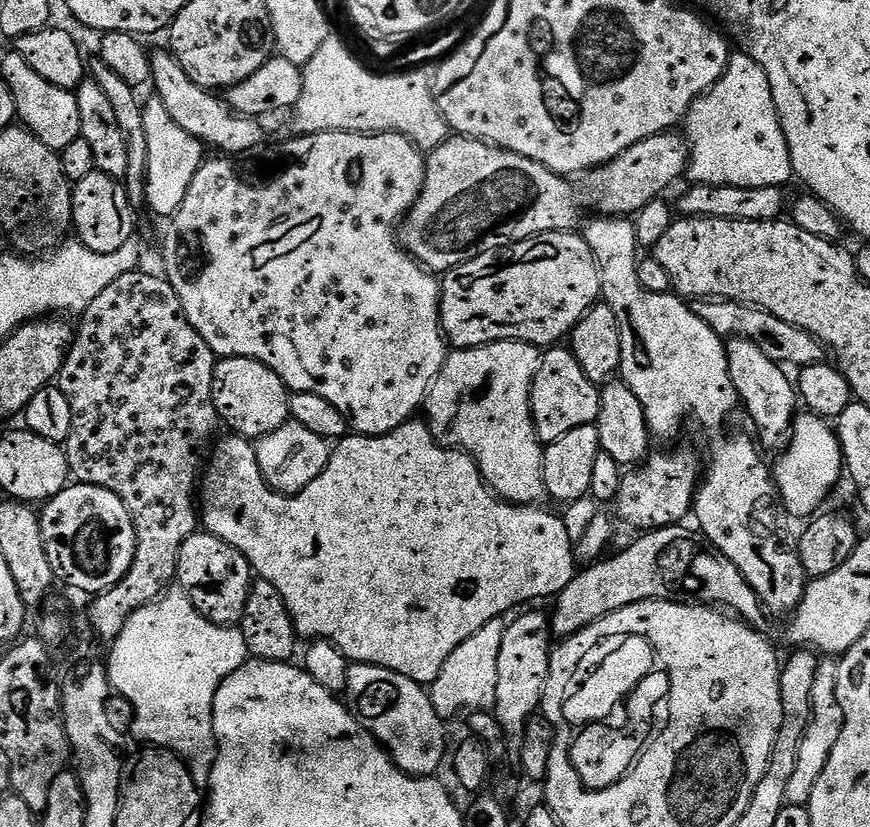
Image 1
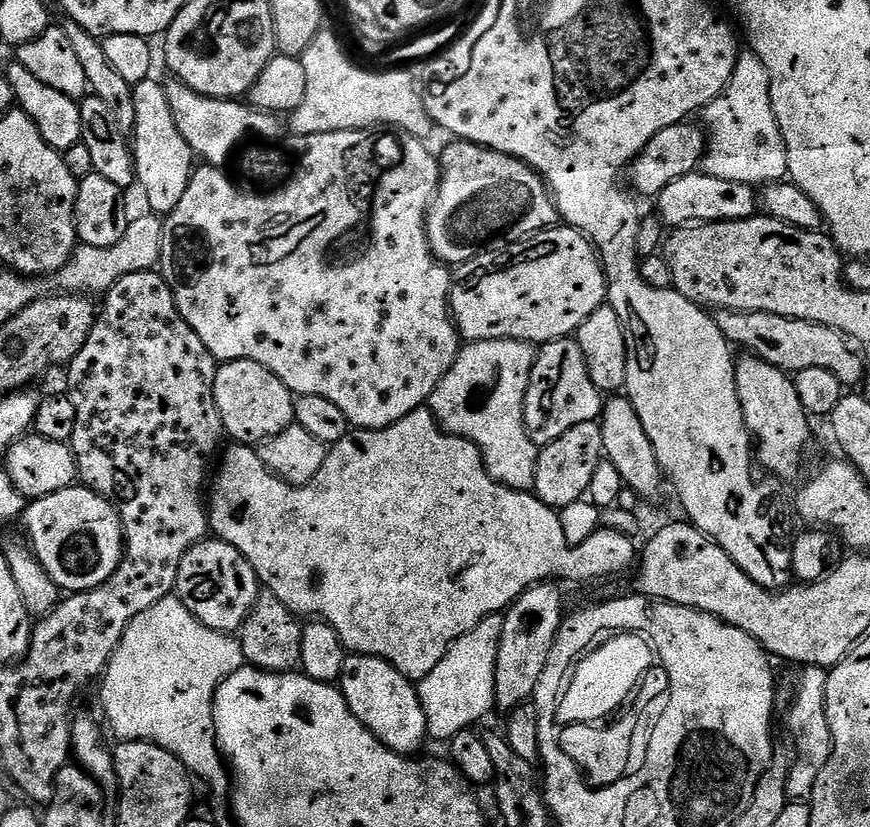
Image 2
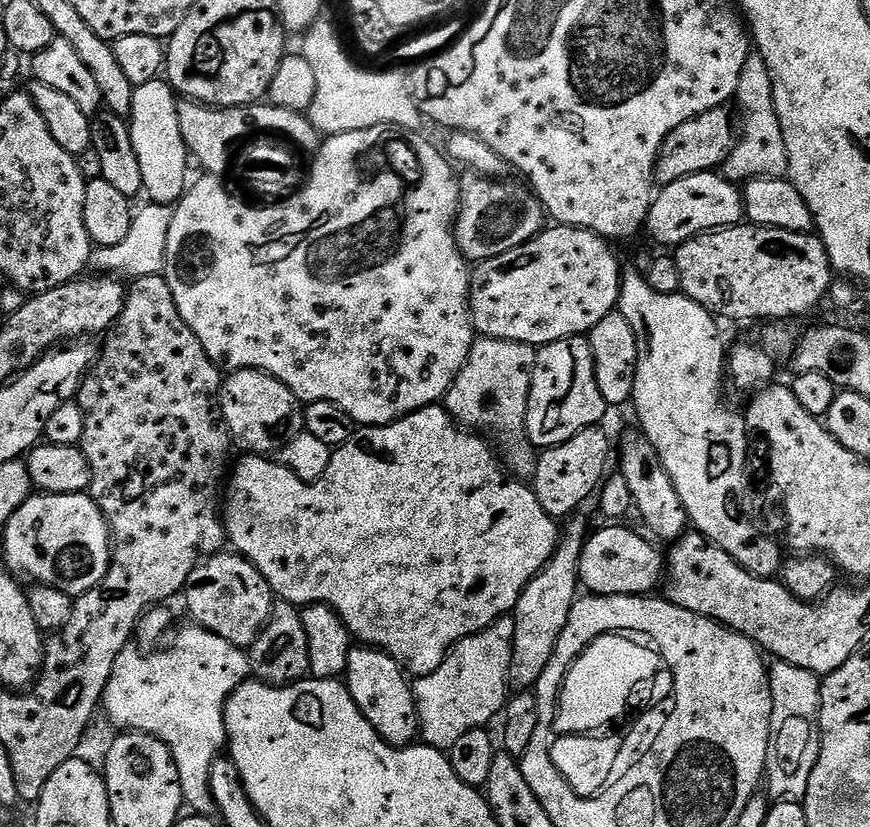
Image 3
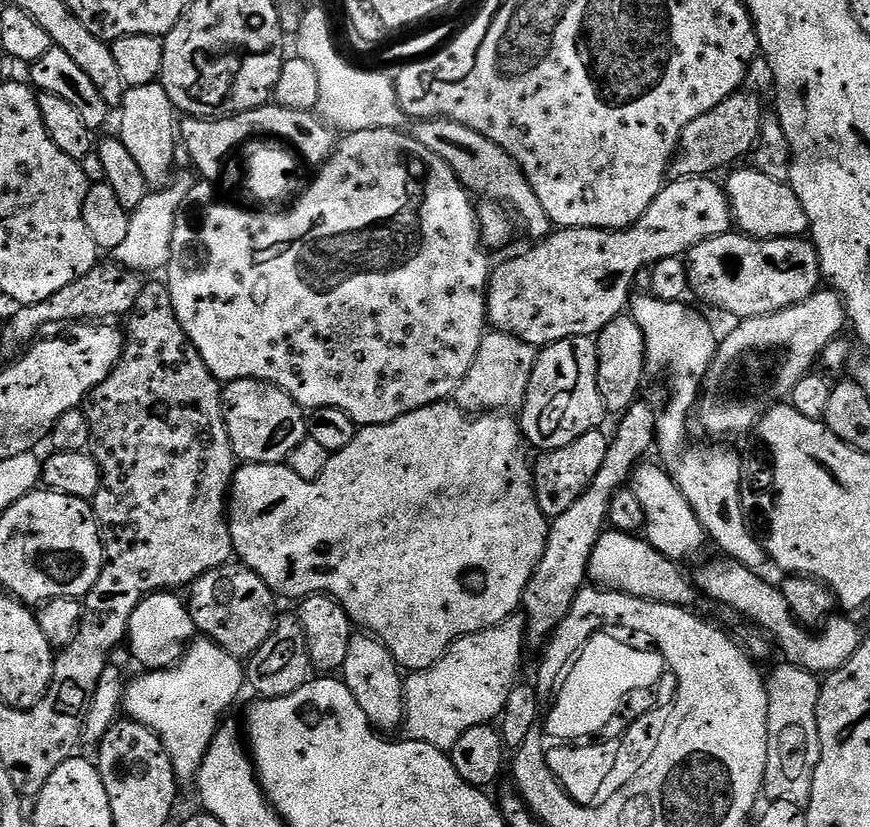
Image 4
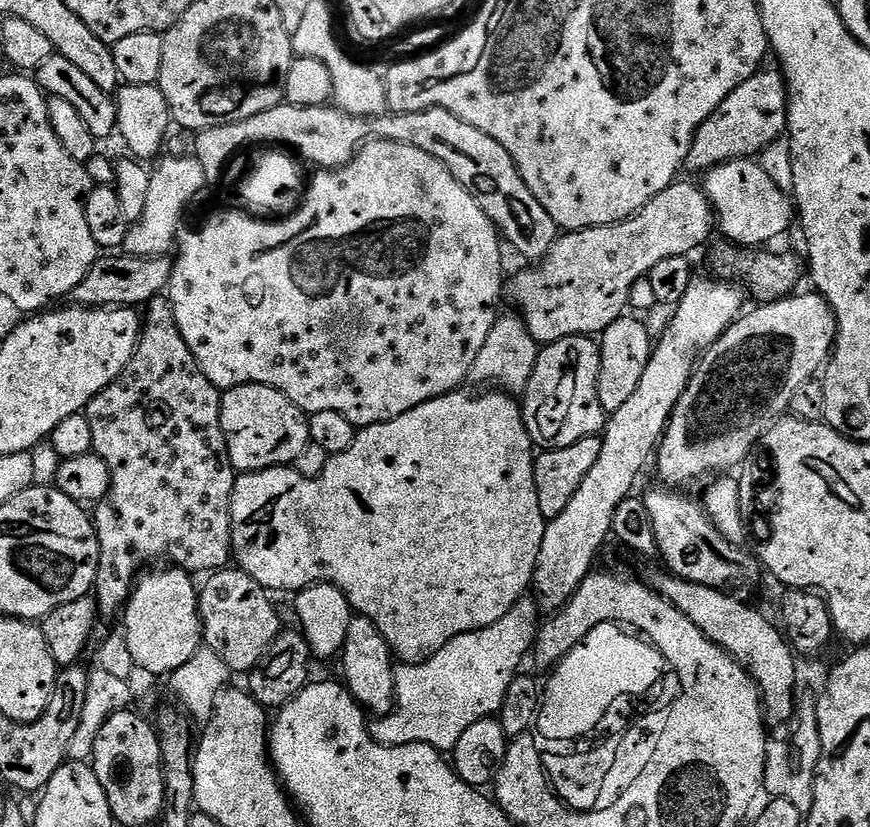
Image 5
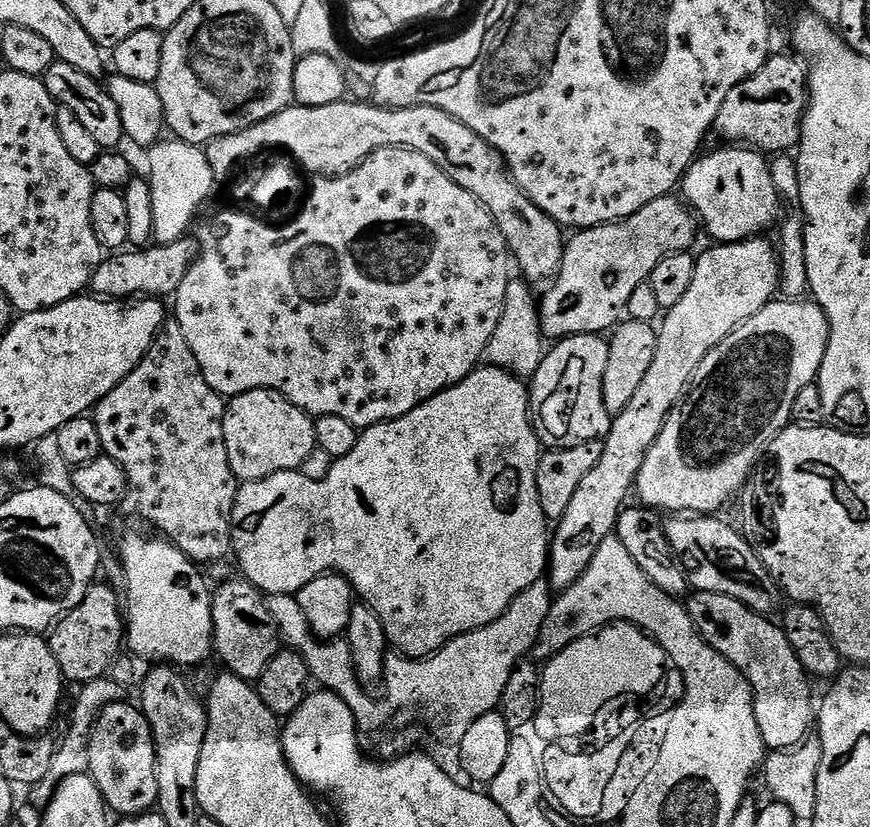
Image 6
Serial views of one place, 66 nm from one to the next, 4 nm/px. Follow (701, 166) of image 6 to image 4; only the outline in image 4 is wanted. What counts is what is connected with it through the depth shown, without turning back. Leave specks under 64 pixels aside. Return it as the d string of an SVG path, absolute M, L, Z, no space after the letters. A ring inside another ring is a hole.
M752 166L739 168L731 173L733 176L726 183L728 204L732 208L732 218L739 231L759 240L773 240L783 236L800 238L809 231L806 210L802 210L802 202L798 202L798 194L794 194L791 184L757 172Z

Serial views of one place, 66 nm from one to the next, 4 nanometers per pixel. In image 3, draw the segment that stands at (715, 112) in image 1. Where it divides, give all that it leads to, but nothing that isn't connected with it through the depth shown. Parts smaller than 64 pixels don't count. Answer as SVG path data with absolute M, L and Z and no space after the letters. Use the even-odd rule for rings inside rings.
M750 54L746 58L746 66L742 70L742 78L738 82L738 90L734 97L735 103L740 103L740 112L744 115L744 132L739 133L738 139L732 146L732 152L722 165L723 175L733 182L747 182L761 178L780 178L786 172L786 142L782 138L782 126L778 122L778 114L774 106L774 86L770 82L770 70L766 62L758 54Z

